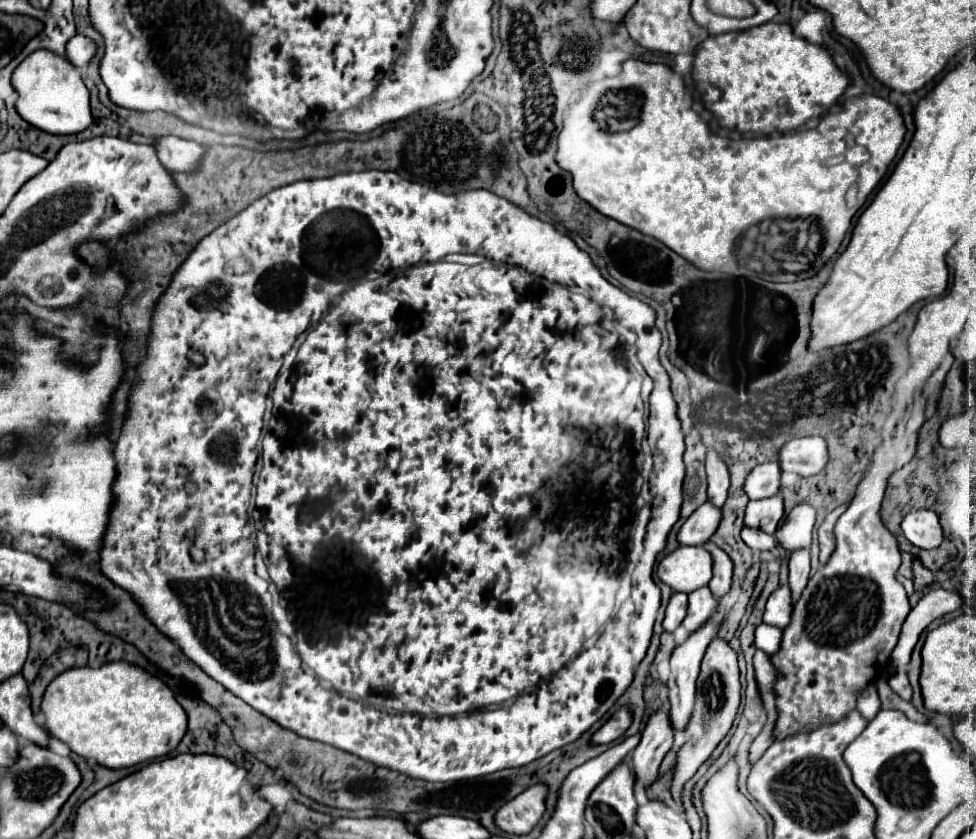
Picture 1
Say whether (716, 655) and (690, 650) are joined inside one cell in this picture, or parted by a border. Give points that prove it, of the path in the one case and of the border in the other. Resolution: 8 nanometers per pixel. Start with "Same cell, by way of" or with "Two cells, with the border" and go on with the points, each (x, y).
Two cells, with the border (684, 730), (685, 724), (688, 724), (689, 716), (692, 714), (693, 704), (695, 704), (696, 683), (700, 674), (702, 659), (710, 643), (717, 636)

